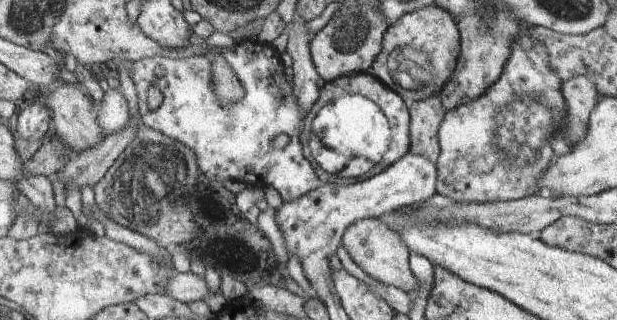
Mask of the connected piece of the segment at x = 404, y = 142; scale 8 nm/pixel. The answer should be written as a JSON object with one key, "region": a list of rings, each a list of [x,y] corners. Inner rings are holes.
{"region":[[[372,72],[361,73],[361,74],[353,74],[351,76],[341,77],[337,80],[333,80],[333,82],[329,82],[323,84],[320,89],[320,98],[313,104],[311,110],[309,110],[309,114],[305,116],[303,119],[303,130],[299,136],[301,136],[301,144],[303,144],[303,154],[305,154],[305,158],[311,162],[311,166],[313,166],[313,170],[315,170],[315,174],[319,176],[319,180],[324,184],[341,184],[341,186],[345,186],[345,184],[355,184],[355,182],[361,182],[361,180],[367,180],[367,178],[372,178],[381,172],[387,170],[398,162],[402,160],[408,153],[410,153],[410,104],[408,104],[403,96],[400,96],[394,89],[388,88],[382,81],[380,81]],[[345,94],[359,94],[373,100],[382,110],[385,112],[387,118],[389,118],[391,133],[393,134],[393,140],[391,140],[391,146],[389,146],[389,150],[387,150],[387,154],[385,157],[371,172],[367,172],[361,176],[361,178],[340,178],[335,174],[328,174],[325,170],[322,170],[318,164],[315,162],[314,158],[311,156],[309,141],[311,140],[311,132],[312,132],[312,122],[314,118],[317,117],[317,114],[325,107],[329,102],[334,102],[339,98],[342,98]]]}

